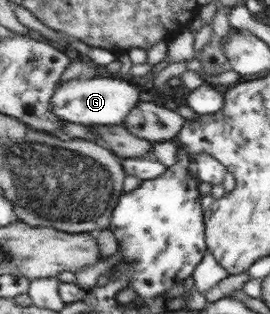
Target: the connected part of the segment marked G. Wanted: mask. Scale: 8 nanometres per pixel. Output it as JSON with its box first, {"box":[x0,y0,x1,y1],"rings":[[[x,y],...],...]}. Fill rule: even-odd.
{"box":[54,76,141,125],"rings":[[[99,76],[92,79],[75,79],[59,86],[54,97],[54,113],[75,124],[123,125],[132,110],[141,103],[141,88],[130,79]]]}

